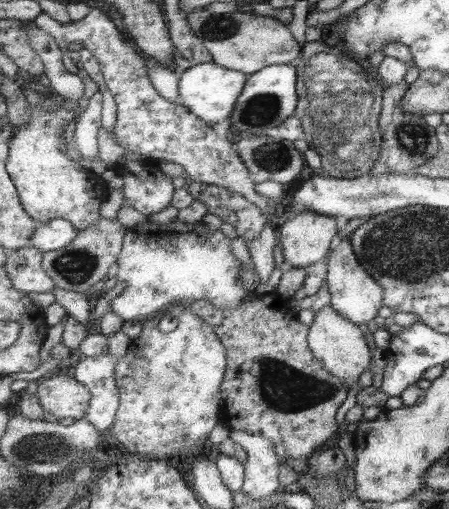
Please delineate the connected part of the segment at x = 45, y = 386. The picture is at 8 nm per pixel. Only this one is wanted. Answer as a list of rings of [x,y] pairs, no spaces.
[[[52,373],[38,383],[35,394],[42,407],[59,421],[81,420],[88,416],[92,393],[75,376]]]

